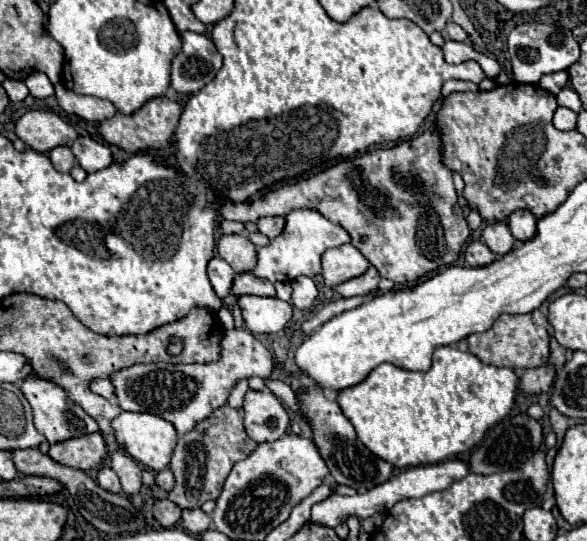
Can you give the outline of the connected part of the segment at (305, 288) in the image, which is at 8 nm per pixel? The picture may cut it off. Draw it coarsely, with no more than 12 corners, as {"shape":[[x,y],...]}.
{"shape":[[310,277],[292,281],[292,305],[306,311],[318,289]]}

